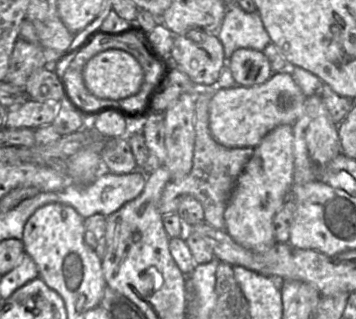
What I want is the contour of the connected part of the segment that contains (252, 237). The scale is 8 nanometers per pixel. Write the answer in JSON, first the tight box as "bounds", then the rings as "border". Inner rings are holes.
{"bounds":[225,125,294,252],"border":[[[279,125],[261,140],[238,177],[225,209],[225,231],[235,242],[253,251],[264,252],[277,242],[273,218],[288,200],[294,183],[293,138],[293,125]]]}

